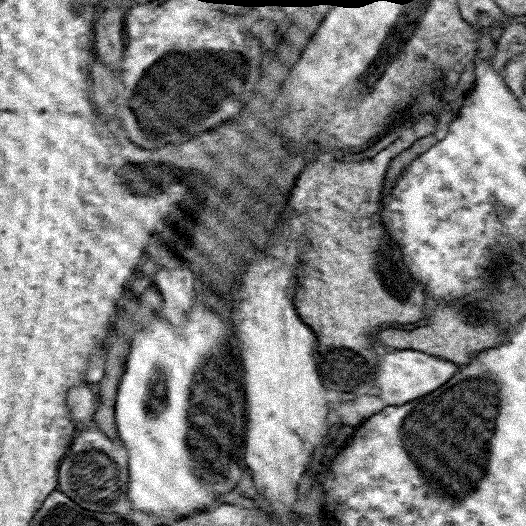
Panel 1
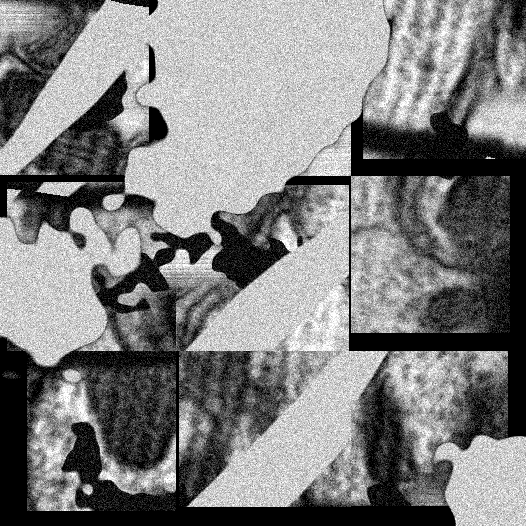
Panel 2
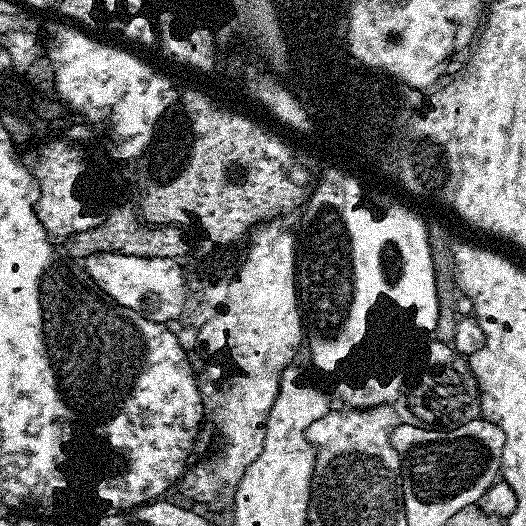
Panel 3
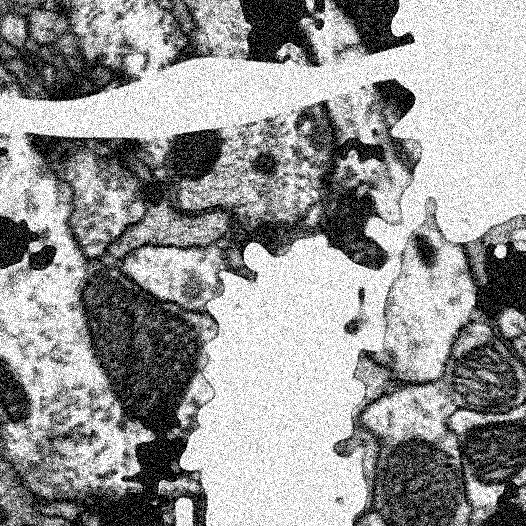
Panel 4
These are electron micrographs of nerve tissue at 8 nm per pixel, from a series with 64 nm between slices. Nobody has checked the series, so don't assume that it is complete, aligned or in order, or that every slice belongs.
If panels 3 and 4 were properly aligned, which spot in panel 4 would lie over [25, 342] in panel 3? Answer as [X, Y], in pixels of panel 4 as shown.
[75, 356]

